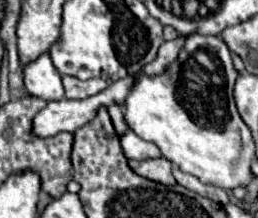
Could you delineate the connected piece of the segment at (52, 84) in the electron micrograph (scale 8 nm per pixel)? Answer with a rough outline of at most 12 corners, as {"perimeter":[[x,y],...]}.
{"perimeter":[[47,54],[25,66],[25,88],[47,102],[65,98]]}

